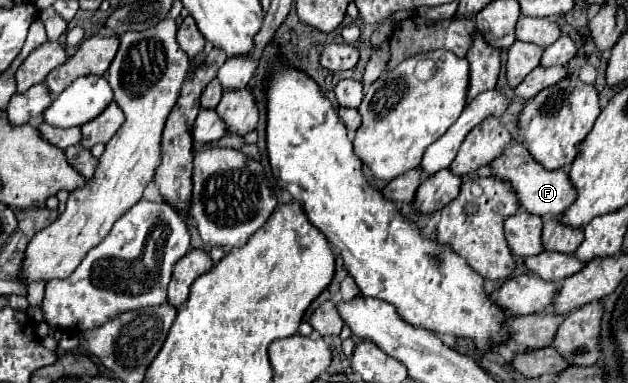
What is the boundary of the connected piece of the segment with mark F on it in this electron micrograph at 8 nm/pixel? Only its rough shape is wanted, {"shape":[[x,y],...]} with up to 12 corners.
{"shape":[[510,142],[492,160],[520,208],[556,218],[576,198],[564,170],[544,170]]}

